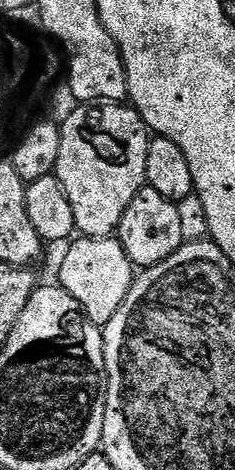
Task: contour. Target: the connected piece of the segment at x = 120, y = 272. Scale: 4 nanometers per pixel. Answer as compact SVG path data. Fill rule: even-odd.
M81 236L76 240L67 246L69 249L60 261L58 284L80 304L80 309L95 325L103 327L114 319L114 315L118 315L118 307L122 307L126 295L130 295L134 266L115 236Z

